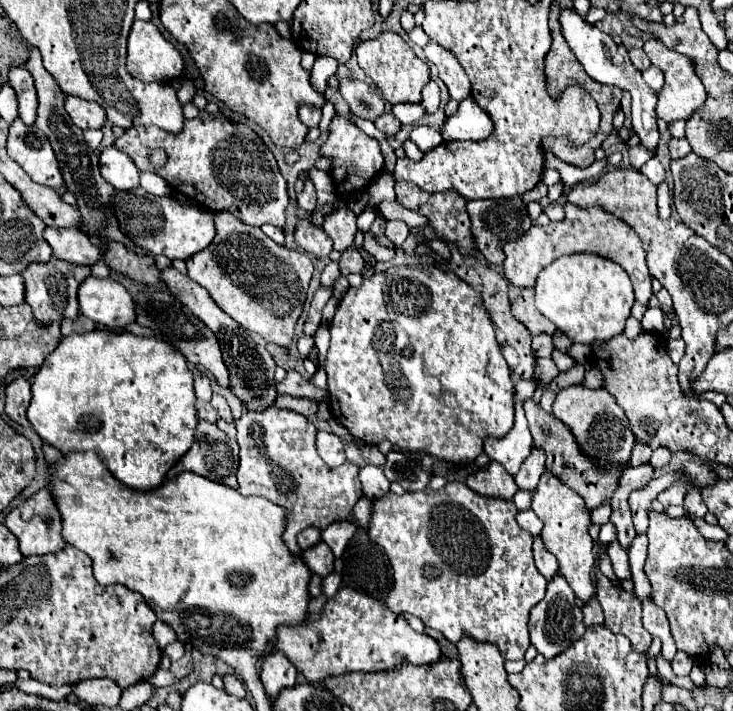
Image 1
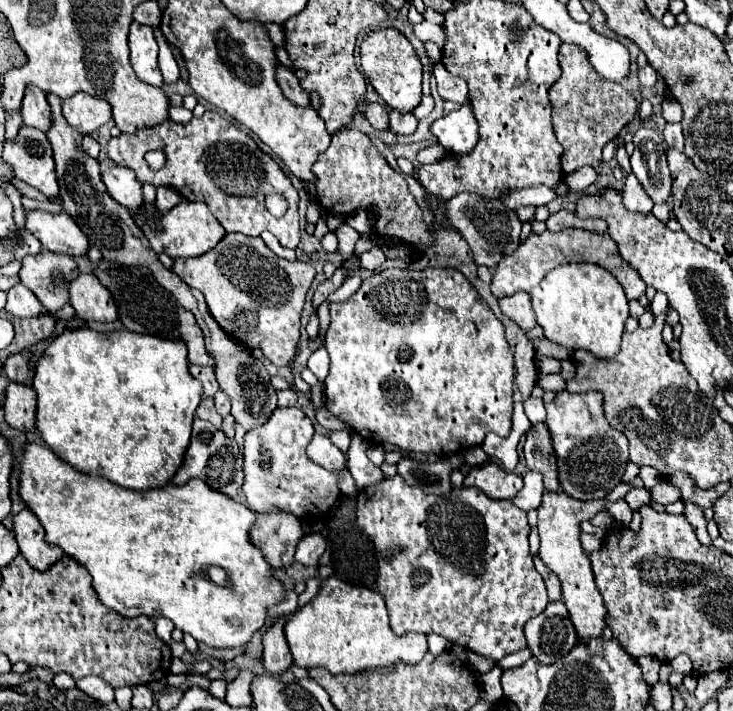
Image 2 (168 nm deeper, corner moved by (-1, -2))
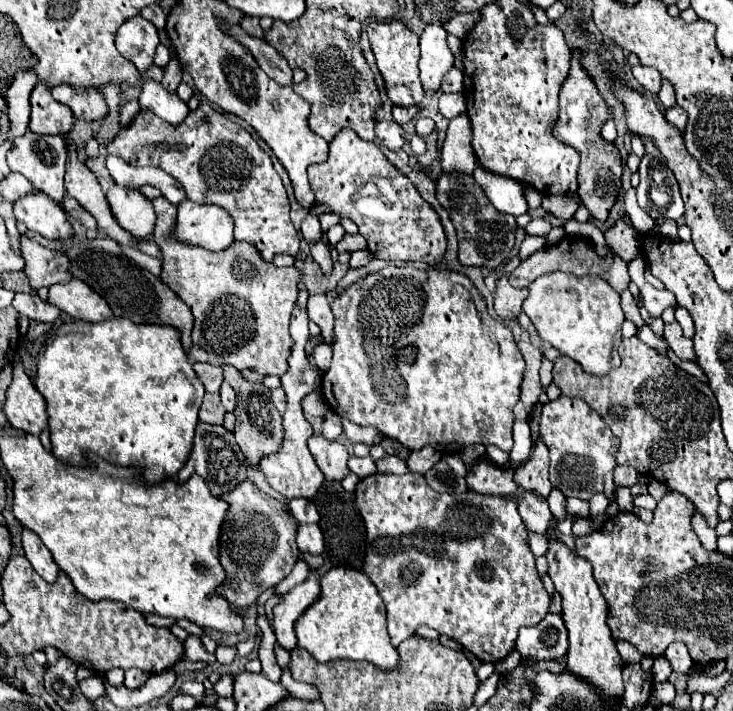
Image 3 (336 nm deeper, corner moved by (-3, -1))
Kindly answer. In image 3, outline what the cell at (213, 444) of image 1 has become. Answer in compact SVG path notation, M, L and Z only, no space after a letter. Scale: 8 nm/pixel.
M203 422L197 424L191 456L185 462L185 466L179 470L177 480L187 482L195 472L205 480L205 484L209 486L213 496L221 496L245 480L245 472L247 472L245 470L245 456L243 456L241 448L237 446L233 432L229 432L223 426L213 426L213 424L203 424Z

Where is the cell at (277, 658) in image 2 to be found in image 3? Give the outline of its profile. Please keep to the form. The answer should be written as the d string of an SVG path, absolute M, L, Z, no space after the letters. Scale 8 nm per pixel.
M311 570L307 580L291 588L287 594L281 596L279 604L273 608L273 630L277 636L277 642L285 650L293 650L297 646L295 638L295 622L297 618L311 606L321 594L321 586L317 580L317 572Z

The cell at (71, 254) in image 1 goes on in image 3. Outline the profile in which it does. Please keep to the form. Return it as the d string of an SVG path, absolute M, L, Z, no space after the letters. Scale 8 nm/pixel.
M39 190L15 200L13 212L17 222L23 222L29 230L43 234L49 240L65 240L73 234L61 206Z

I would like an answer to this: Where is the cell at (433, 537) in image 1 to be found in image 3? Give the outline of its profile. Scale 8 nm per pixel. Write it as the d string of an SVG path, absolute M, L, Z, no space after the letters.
M413 472L403 474L403 476L371 474L371 476L363 478L357 484L355 496L357 496L357 508L359 508L359 514L361 514L363 522L365 522L365 534L367 534L363 572L371 578L371 582L377 586L381 598L385 600L389 636L391 636L393 646L399 646L405 638L413 636L419 626L429 626L429 628L449 636L451 640L459 642L463 648L473 652L481 662L497 664L509 652L515 650L515 638L517 638L517 632L519 632L521 626L537 626L545 618L545 614L549 610L549 596L547 596L543 580L541 580L541 576L539 576L539 572L535 568L535 556L533 556L533 552L529 548L529 534L527 534L527 530L525 530L525 526L521 522L517 506L511 500L501 498L501 496L481 496L477 492L439 494L431 486L427 486L423 474L413 474Z

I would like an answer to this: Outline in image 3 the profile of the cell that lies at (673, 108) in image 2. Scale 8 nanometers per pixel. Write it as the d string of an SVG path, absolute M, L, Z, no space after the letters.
M663 82L661 86L661 92L659 92L659 100L665 108L671 108L675 104L675 90L673 90L673 84L671 82Z

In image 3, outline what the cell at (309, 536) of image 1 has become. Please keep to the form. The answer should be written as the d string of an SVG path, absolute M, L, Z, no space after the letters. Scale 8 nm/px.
M243 480L235 490L221 494L221 500L229 504L229 510L225 514L221 534L219 534L219 562L227 574L225 582L213 592L221 594L233 608L247 608L255 604L255 600L269 588L277 586L295 566L299 560L299 550L295 544L295 532L297 532L297 522L287 514L281 502L275 498L263 494L251 480Z

